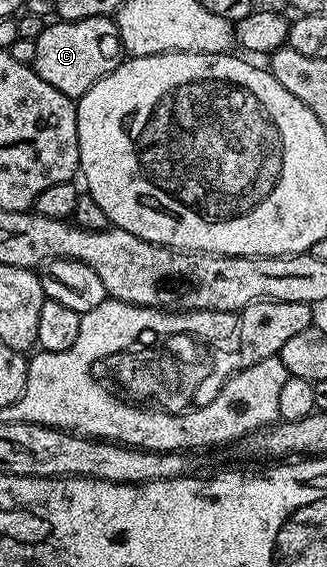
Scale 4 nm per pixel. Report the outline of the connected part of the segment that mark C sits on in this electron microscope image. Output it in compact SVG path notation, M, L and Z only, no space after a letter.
M110 16L90 17L80 21L56 20L56 25L48 24L36 39L37 55L33 66L35 73L45 79L57 91L67 97L78 99L96 85L105 75L109 75L125 60L123 44L119 38L119 28Z

